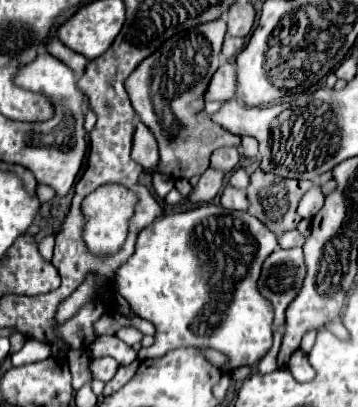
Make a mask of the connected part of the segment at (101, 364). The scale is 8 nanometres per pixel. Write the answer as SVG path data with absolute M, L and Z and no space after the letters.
M96 358L96 360L92 360L90 368L92 368L93 379L107 383L114 377L118 362L110 360L110 358Z

